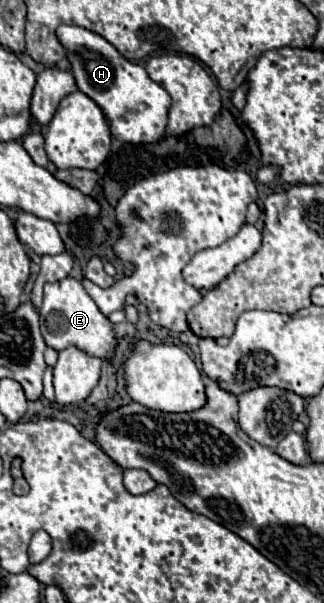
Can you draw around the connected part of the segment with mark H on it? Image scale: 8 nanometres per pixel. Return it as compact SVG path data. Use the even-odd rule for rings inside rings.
M60 25L58 37L68 47L68 59L78 89L104 109L110 133L122 143L160 143L168 125L168 91L154 83L142 65L124 59L114 45L88 29L78 25Z

